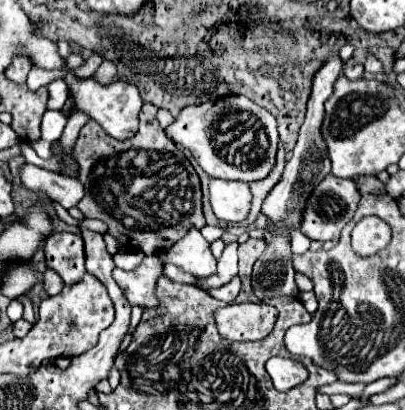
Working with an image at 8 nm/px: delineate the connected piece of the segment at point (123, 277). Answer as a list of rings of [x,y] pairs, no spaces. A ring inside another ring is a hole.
[[[147,255],[143,263],[133,271],[113,269],[113,279],[121,287],[129,305],[137,305],[141,309],[155,309],[159,305],[155,295],[157,277],[163,273],[163,265],[157,255]]]

